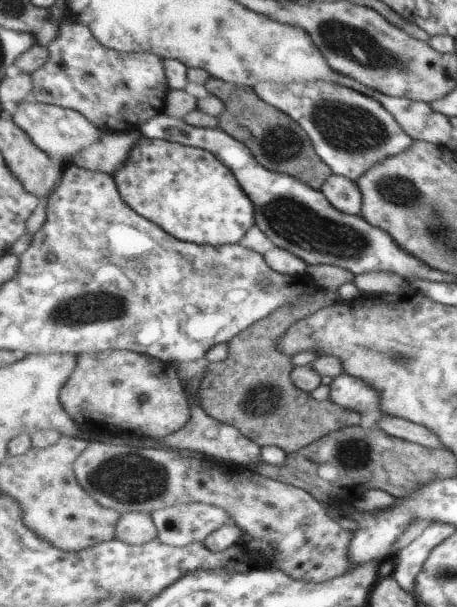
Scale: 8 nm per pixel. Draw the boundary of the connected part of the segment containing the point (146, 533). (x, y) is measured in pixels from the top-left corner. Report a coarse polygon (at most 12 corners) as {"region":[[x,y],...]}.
{"region":[[129,512],[117,539],[144,546],[159,537],[151,514]]}

